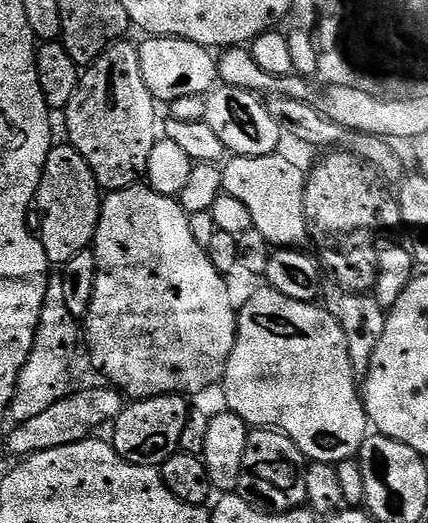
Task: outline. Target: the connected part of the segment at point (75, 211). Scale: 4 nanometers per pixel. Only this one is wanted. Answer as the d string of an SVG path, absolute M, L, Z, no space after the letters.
M70 145L63 146L53 146L52 152L48 154L48 160L44 166L44 172L40 178L40 184L36 190L36 198L34 200L35 214L40 214L38 238L49 264L52 265L56 265L56 263L57 265L66 264L74 257L78 257L78 253L89 250L93 246L96 230L98 229L98 221L100 220L100 205L102 202L100 186L96 184L94 173L90 169L90 165L86 165L82 153L78 153Z

